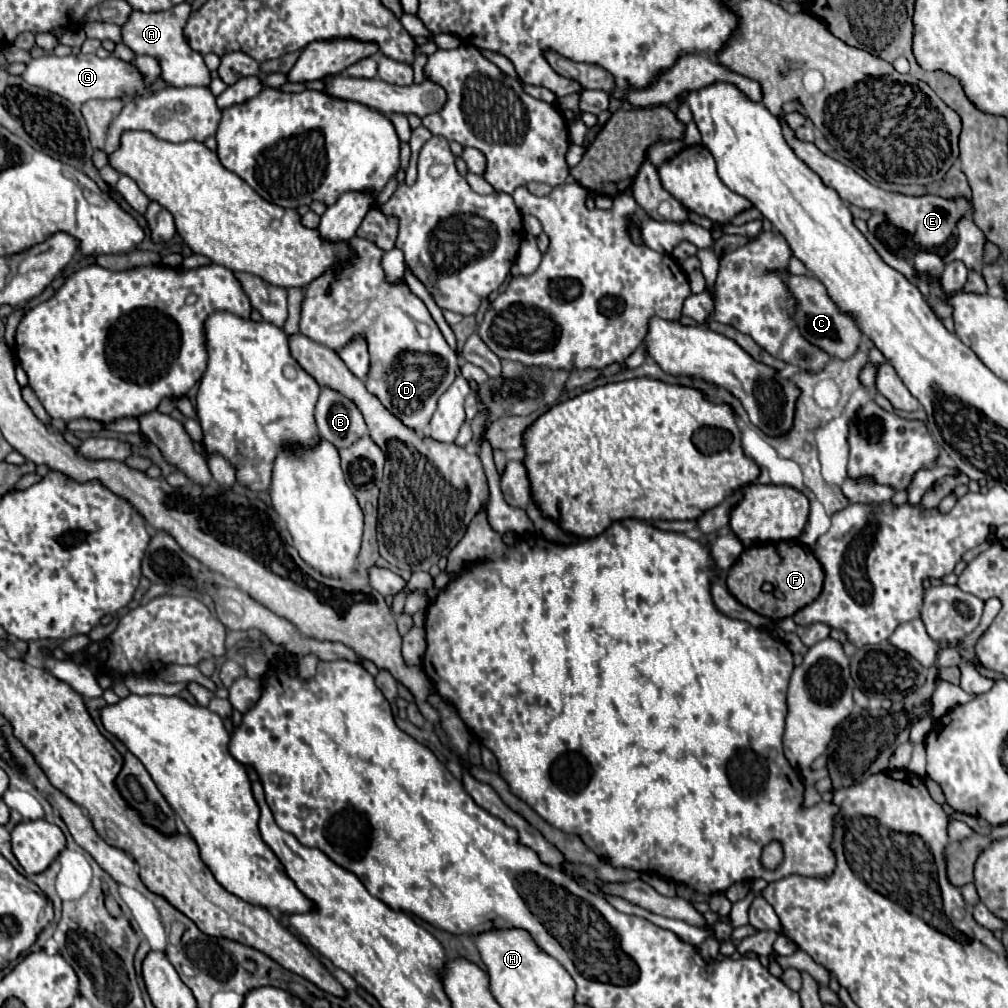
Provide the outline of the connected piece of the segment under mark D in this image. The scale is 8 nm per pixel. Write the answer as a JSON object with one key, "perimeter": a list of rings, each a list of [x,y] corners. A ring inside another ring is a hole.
{"perimeter":[[[359,237],[351,239],[349,243],[357,251],[355,265],[345,267],[339,277],[325,273],[305,289],[305,299],[301,307],[301,323],[299,323],[301,333],[335,351],[341,349],[345,343],[349,343],[355,335],[365,335],[369,343],[369,355],[371,355],[367,391],[375,395],[385,405],[385,409],[389,409],[405,427],[413,429],[415,433],[423,433],[437,407],[437,399],[455,381],[457,353],[447,345],[445,337],[437,331],[437,323],[429,315],[425,303],[419,297],[415,297],[407,285],[389,285],[385,281],[385,273],[381,267],[383,251],[375,243],[367,239],[359,239]],[[421,323],[429,327],[429,333],[425,337],[417,329]]]}

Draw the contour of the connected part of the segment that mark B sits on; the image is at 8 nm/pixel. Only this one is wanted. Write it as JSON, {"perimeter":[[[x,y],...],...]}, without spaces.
{"perimeter":[[[329,387],[321,389],[315,419],[321,439],[333,443],[337,449],[353,445],[367,433],[367,425],[357,405]]]}

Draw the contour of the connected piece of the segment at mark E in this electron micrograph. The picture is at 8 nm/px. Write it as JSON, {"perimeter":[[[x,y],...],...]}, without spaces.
{"perimeter":[[[783,115],[778,116],[778,120],[782,127],[783,137],[787,141],[787,145],[795,151],[795,155],[809,167],[813,169],[821,181],[835,189],[837,195],[851,203],[851,205],[857,205],[861,209],[869,209],[869,211],[879,211],[879,213],[885,213],[889,223],[893,223],[895,227],[901,227],[905,231],[909,231],[913,235],[913,241],[925,249],[931,249],[931,247],[937,247],[941,243],[947,241],[947,237],[955,231],[955,225],[959,221],[959,217],[963,215],[969,215],[973,211],[971,203],[967,199],[943,199],[943,197],[937,197],[937,195],[923,195],[923,197],[907,197],[907,195],[901,195],[901,193],[889,193],[889,191],[883,191],[881,187],[875,187],[871,185],[869,181],[865,181],[861,175],[857,175],[851,167],[827,157],[825,153],[821,153],[813,143],[805,143],[805,141],[799,141],[793,133],[793,129],[789,129]]]}

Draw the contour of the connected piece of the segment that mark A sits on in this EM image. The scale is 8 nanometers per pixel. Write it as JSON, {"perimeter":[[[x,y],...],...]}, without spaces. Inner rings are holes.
{"perimeter":[[[179,3],[167,11],[157,13],[143,13],[133,9],[129,19],[121,25],[121,39],[135,55],[149,55],[157,59],[161,65],[161,79],[171,87],[189,87],[189,85],[209,87],[211,73],[203,61],[203,55],[189,47],[187,37],[183,33],[189,13],[191,13],[189,3]]]}

